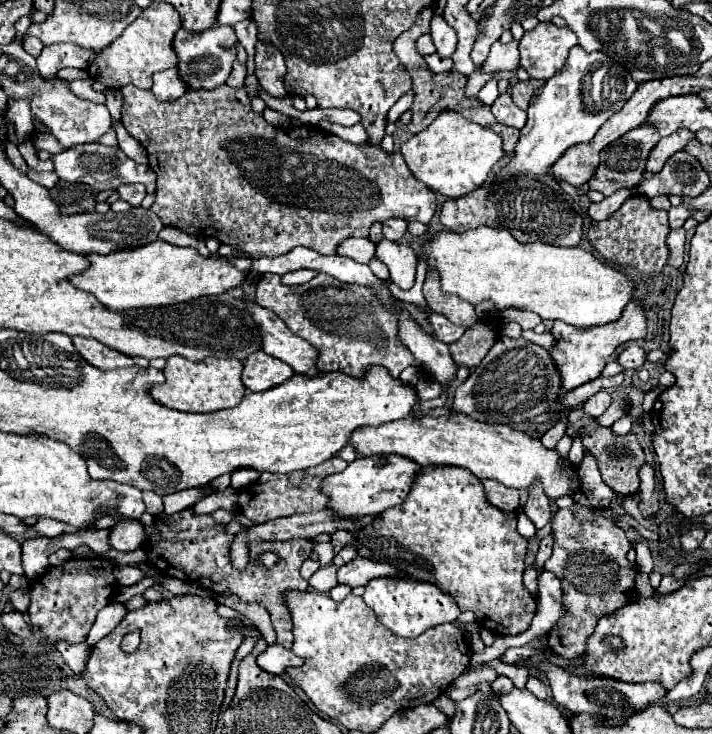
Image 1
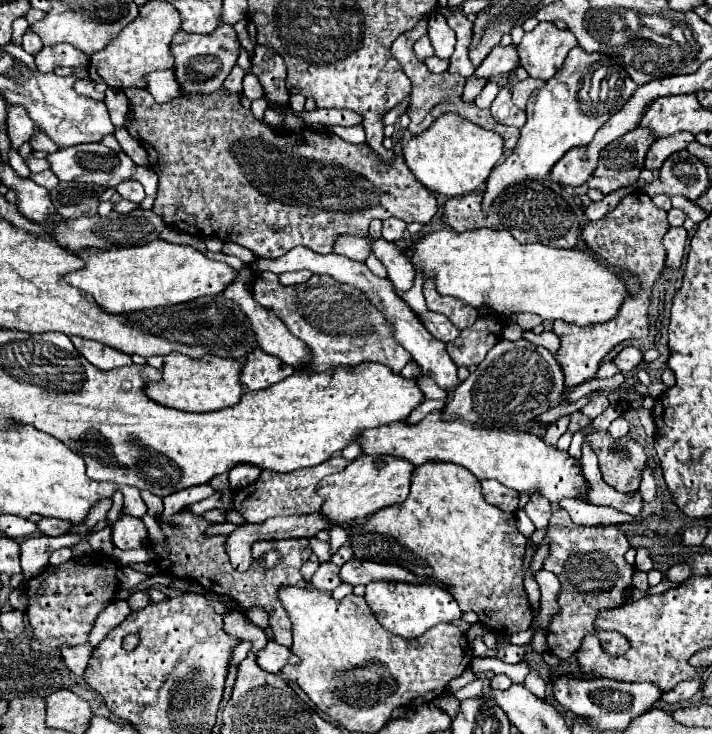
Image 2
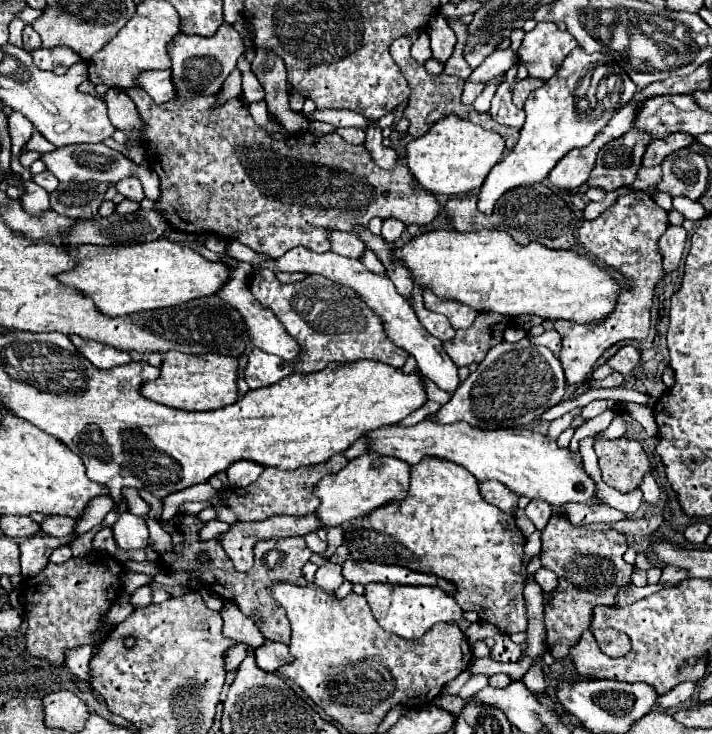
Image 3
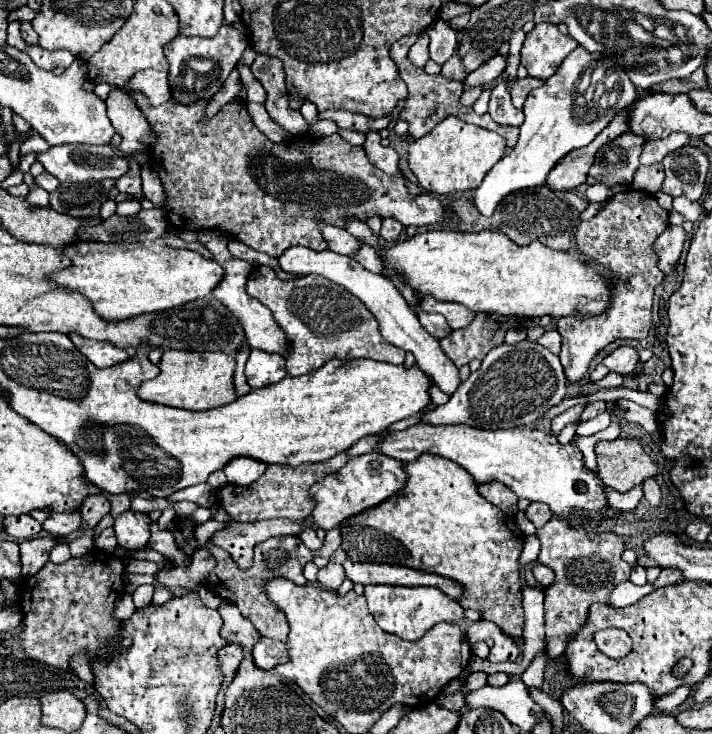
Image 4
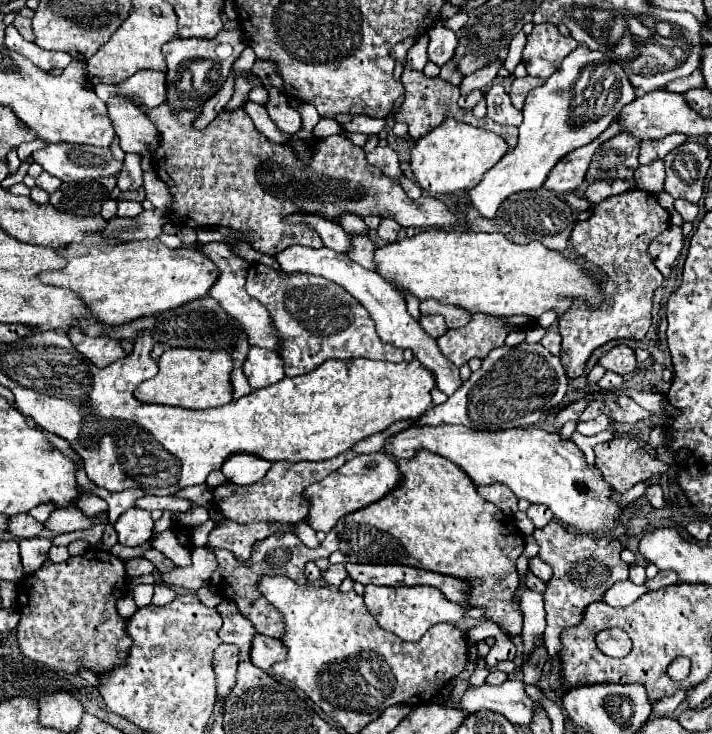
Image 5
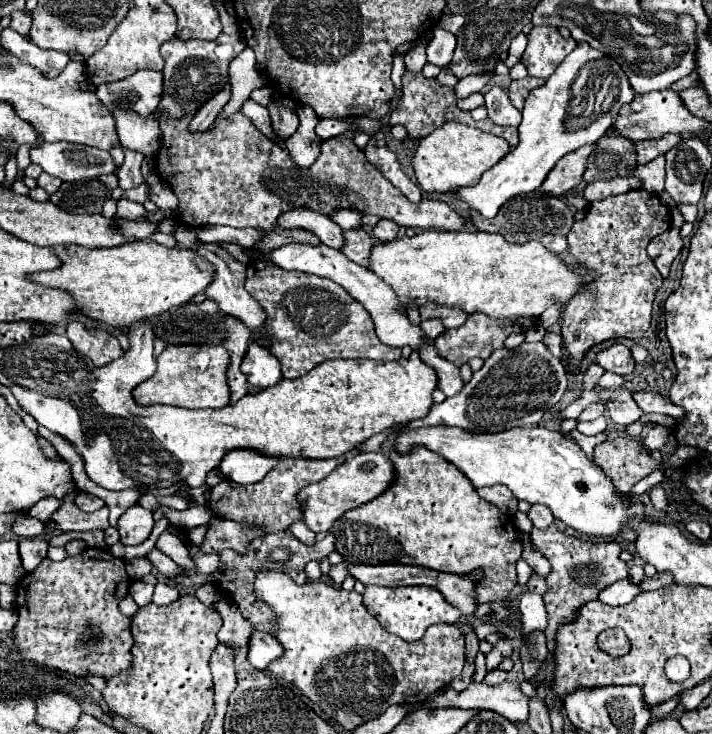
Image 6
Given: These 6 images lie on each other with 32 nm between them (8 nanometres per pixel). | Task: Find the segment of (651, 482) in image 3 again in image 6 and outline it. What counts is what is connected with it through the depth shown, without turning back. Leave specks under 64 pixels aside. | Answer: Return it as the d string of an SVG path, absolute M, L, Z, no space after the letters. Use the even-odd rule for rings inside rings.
M652 486L650 490L652 490L652 494L648 492L648 496L650 496L650 500L652 500L654 508L658 508L658 510L664 510L664 508L668 506L668 500L666 500L666 492L664 492L660 486Z

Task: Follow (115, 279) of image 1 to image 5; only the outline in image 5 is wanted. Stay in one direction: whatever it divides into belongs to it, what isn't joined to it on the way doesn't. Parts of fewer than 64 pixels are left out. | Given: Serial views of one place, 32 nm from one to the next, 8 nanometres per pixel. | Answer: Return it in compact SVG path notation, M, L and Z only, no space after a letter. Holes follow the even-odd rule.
M160 240L120 242L120 244L68 244L58 250L68 260L66 268L44 272L40 280L68 288L88 304L92 314L104 324L126 324L140 316L178 308L196 298L204 298L220 276L220 270L202 252L190 248L172 250Z

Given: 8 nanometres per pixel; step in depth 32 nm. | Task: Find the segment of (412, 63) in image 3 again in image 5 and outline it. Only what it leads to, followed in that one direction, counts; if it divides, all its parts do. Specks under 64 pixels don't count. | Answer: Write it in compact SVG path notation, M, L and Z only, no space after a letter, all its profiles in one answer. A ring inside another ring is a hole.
M408 38L408 40L402 40L400 44L396 44L396 48L392 48L394 60L402 62L402 66L404 66L404 70L402 70L402 84L404 84L404 88L406 88L406 98L404 98L402 106L398 108L398 112L394 114L394 120L396 120L396 122L406 122L408 128L410 128L408 134L410 134L414 140L418 140L418 138L426 136L430 130L434 130L436 126L440 126L446 118L456 118L456 120L460 120L460 122L466 122L466 124L472 124L472 126L480 126L480 128L484 128L484 130L490 130L490 132L500 134L500 136L508 142L508 146L514 148L516 142L518 142L518 128L514 128L514 126L498 126L498 124L496 124L494 120L490 120L488 116L476 118L476 116L472 114L472 110L466 110L466 108L460 108L460 106L458 106L458 96L460 96L460 88L458 88L458 86L448 84L448 82L440 80L438 76L436 76L436 78L430 78L430 76L426 76L424 72L412 70L412 68L408 66L408 62L406 62L406 52L408 52L408 48L410 48L414 42L416 42L416 38Z

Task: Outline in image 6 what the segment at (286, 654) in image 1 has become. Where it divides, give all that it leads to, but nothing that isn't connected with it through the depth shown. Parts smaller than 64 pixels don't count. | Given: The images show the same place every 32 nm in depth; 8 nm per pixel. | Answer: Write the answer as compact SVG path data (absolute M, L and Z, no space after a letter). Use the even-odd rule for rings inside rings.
M254 632L250 638L250 650L248 660L258 668L266 670L272 660L278 660L284 656L284 648L280 648L280 642L274 636L268 636L266 632Z

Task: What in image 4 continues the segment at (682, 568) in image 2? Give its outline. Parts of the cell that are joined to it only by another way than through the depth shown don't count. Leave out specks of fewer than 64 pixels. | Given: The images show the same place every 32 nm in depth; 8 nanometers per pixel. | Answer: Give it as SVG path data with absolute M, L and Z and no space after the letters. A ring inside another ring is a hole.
M664 568L662 572L660 572L660 578L654 582L654 586L668 586L668 584L676 584L676 582L680 582L682 580L682 576L680 576L680 572L676 572L674 568Z

